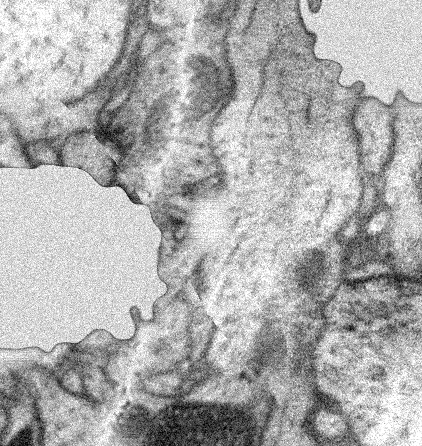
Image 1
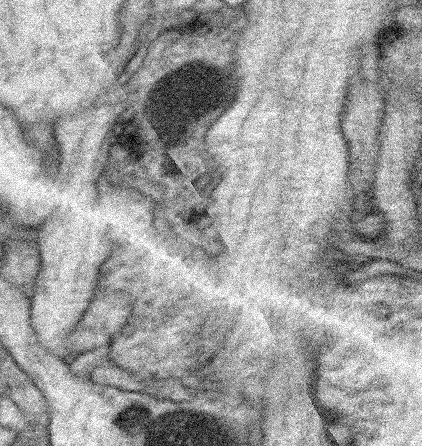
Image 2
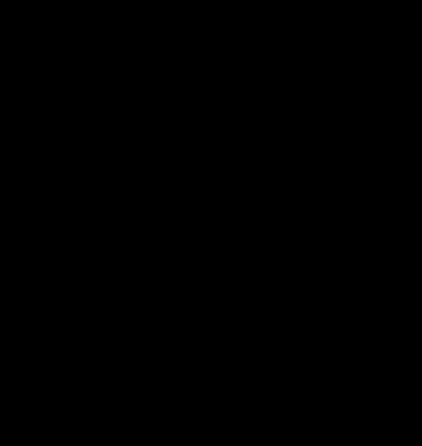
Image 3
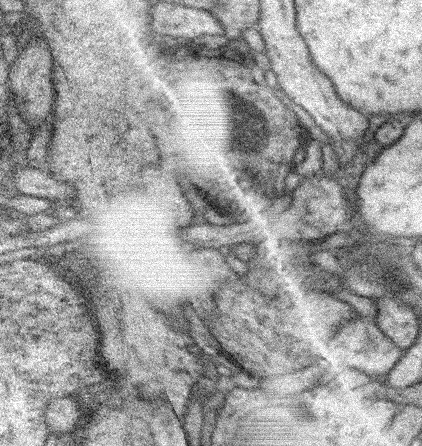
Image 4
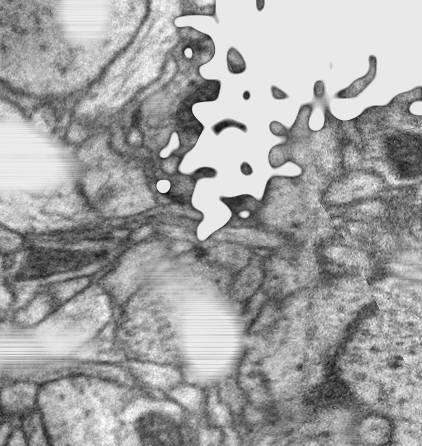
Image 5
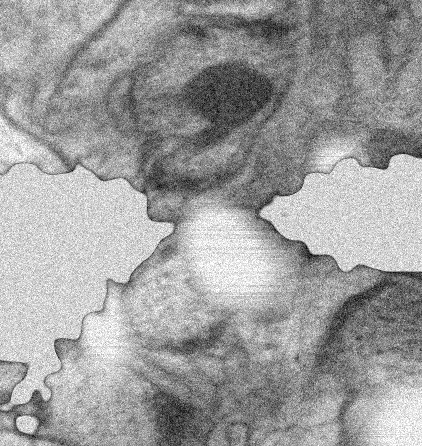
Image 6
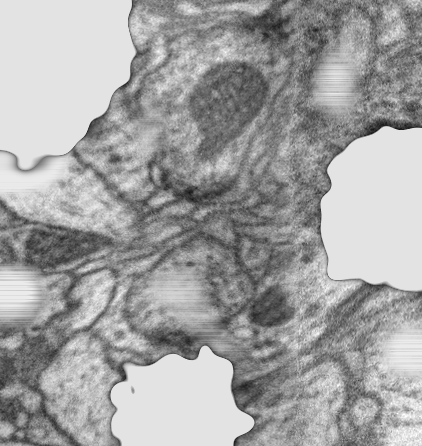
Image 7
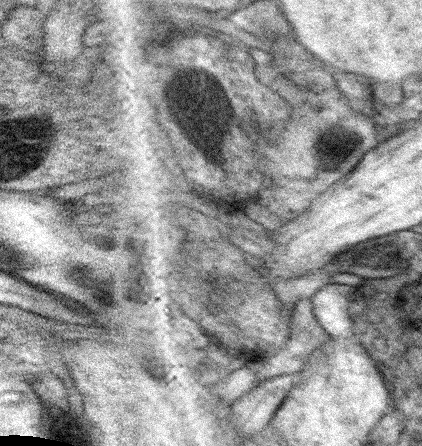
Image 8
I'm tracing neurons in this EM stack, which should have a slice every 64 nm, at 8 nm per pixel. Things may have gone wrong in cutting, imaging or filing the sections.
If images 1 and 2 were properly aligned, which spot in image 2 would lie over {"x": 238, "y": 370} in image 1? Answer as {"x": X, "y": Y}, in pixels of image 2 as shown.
{"x": 237, "y": 388}

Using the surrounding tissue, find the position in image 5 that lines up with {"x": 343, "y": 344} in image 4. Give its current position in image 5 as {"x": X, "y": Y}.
{"x": 95, "y": 320}

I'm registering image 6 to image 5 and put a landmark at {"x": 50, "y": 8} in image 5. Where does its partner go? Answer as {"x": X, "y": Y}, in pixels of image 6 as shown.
{"x": 12, "y": 2}

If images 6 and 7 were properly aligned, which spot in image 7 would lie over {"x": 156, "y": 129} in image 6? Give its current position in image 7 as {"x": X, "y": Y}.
{"x": 160, "y": 143}

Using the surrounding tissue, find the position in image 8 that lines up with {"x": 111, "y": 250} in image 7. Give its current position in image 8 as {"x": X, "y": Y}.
{"x": 321, "y": 266}

